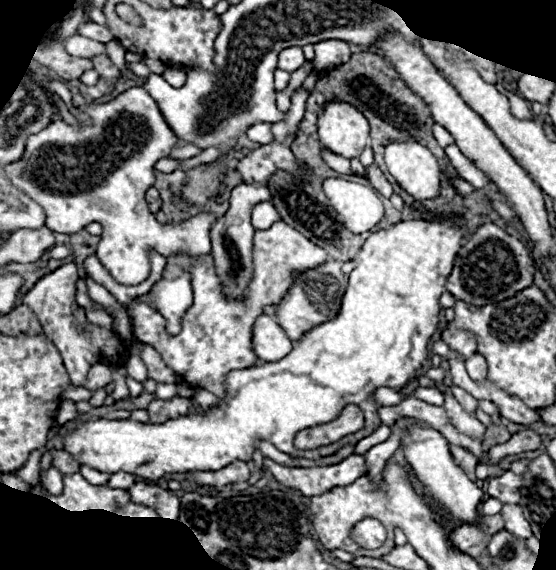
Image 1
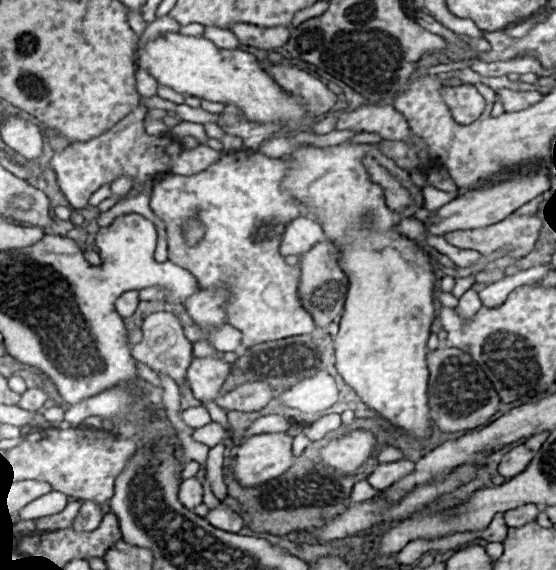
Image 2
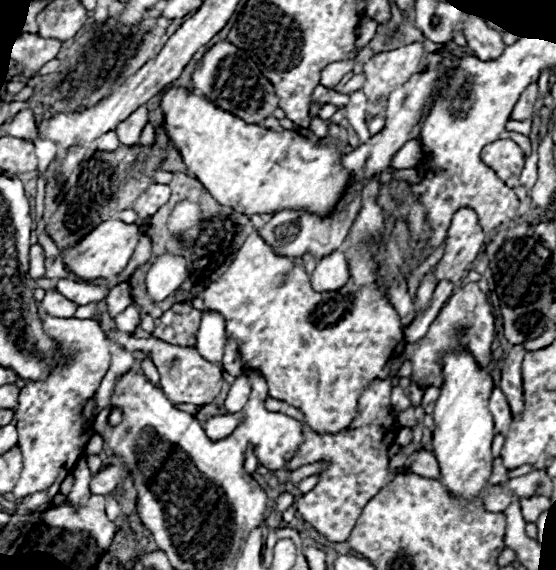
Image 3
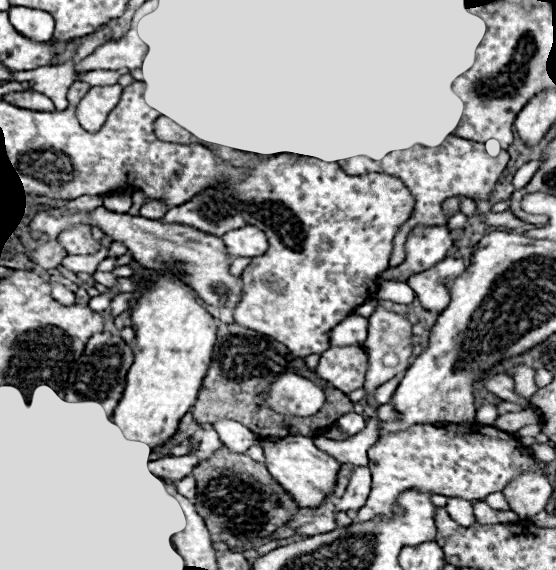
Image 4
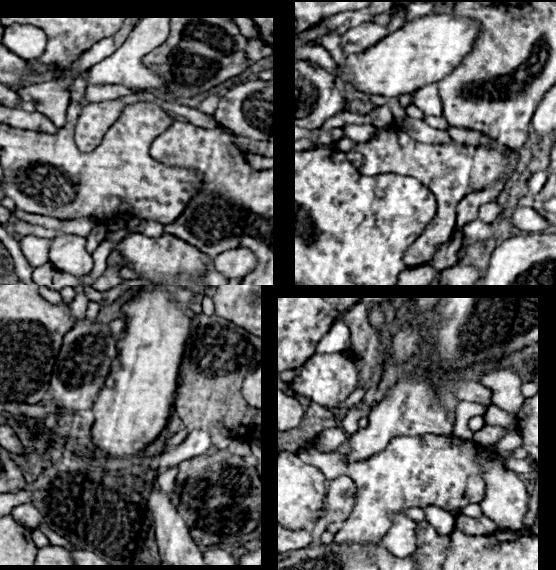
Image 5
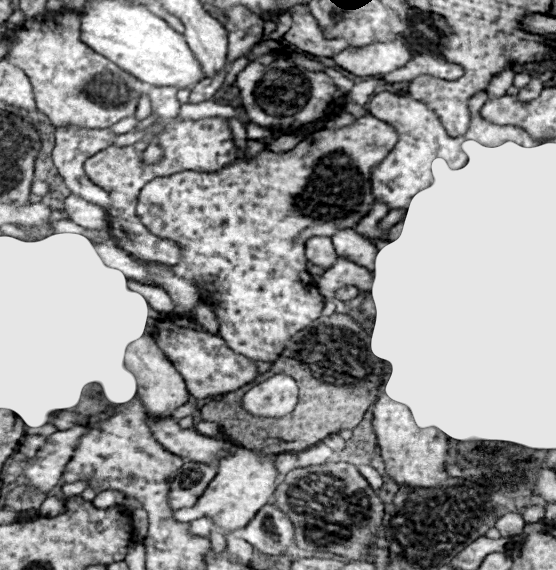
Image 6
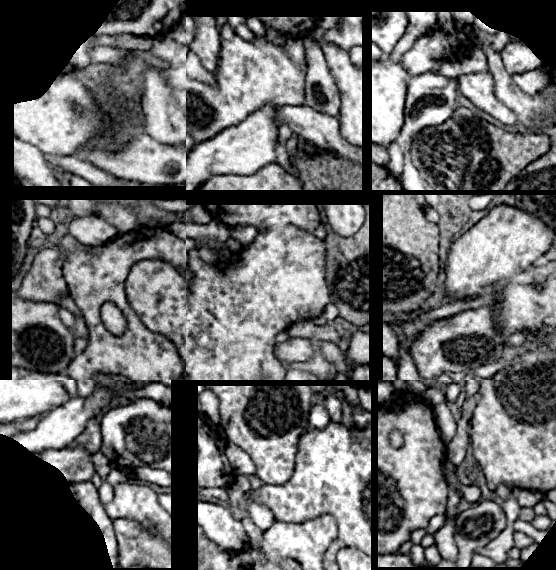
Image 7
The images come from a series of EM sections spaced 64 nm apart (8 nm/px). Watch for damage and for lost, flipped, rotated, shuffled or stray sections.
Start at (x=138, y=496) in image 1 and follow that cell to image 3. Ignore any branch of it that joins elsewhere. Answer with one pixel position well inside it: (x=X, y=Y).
(x=511, y=387)

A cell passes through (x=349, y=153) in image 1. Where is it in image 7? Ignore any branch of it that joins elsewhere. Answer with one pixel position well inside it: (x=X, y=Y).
(x=377, y=93)

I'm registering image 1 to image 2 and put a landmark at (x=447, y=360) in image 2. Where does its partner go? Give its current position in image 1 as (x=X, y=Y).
(x=464, y=293)

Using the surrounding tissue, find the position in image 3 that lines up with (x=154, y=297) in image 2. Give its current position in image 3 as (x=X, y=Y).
(x=231, y=399)

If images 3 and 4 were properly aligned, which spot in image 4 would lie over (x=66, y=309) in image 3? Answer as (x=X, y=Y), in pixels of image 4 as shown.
(x=361, y=481)

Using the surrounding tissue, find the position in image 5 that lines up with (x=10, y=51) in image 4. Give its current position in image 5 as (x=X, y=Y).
(x=5, y=68)

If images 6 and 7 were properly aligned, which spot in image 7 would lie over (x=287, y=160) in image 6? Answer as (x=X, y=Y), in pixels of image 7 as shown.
(x=220, y=394)

